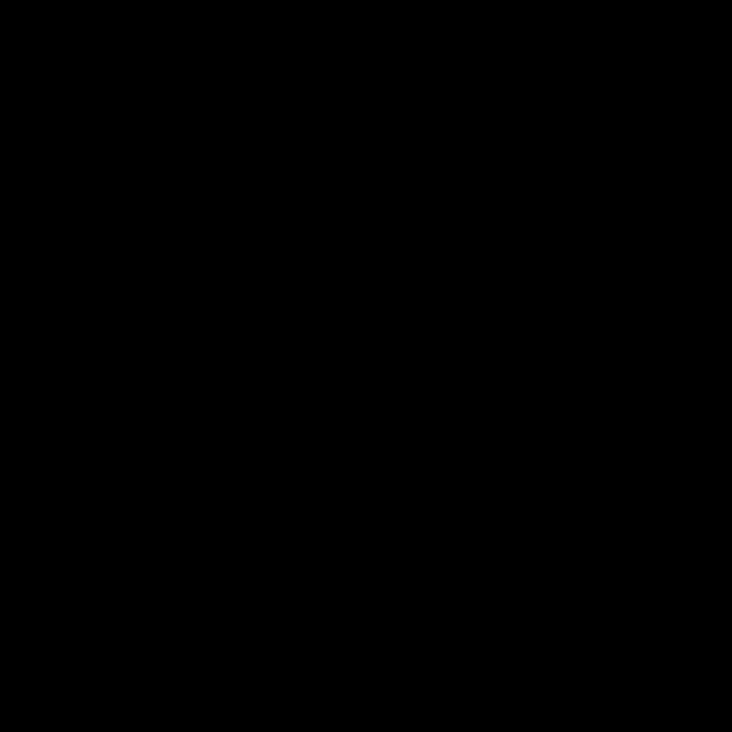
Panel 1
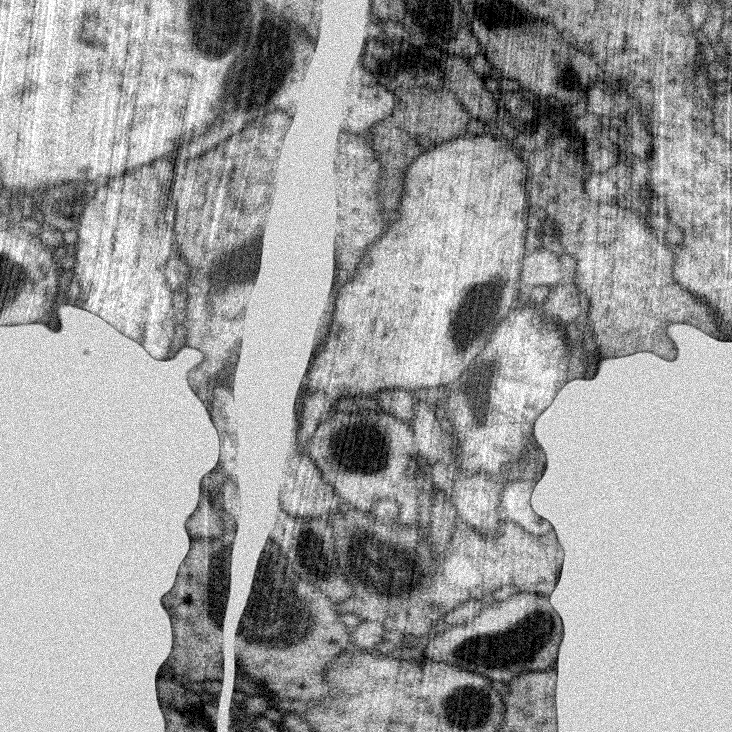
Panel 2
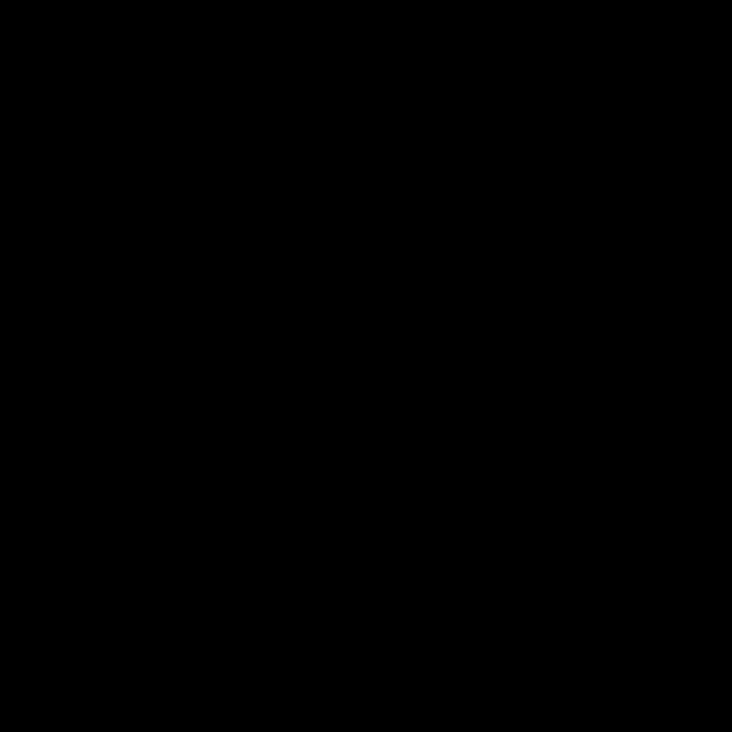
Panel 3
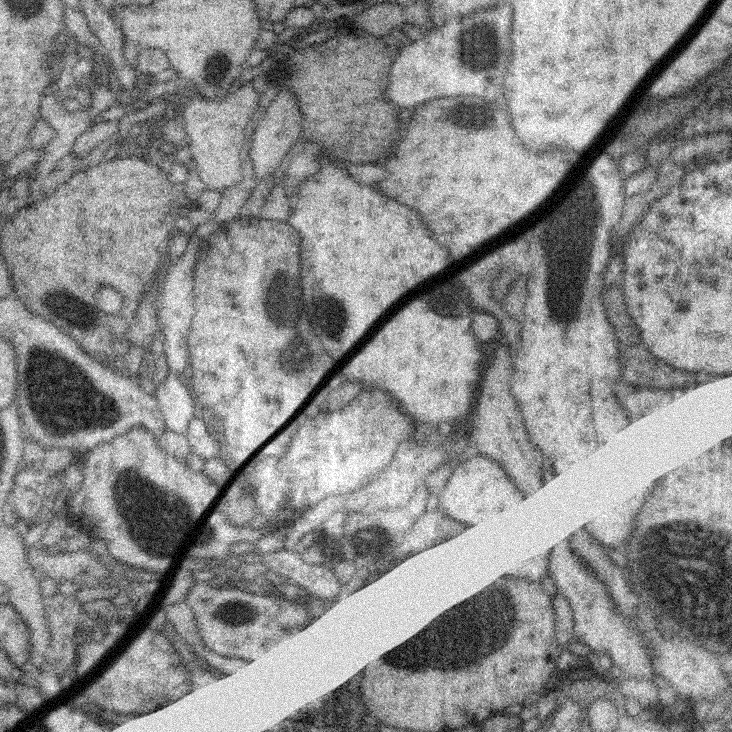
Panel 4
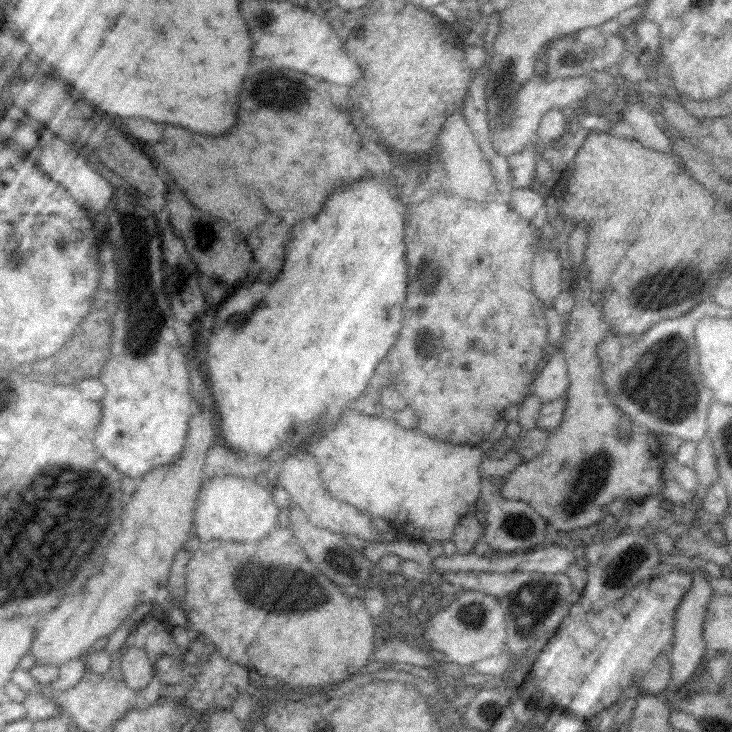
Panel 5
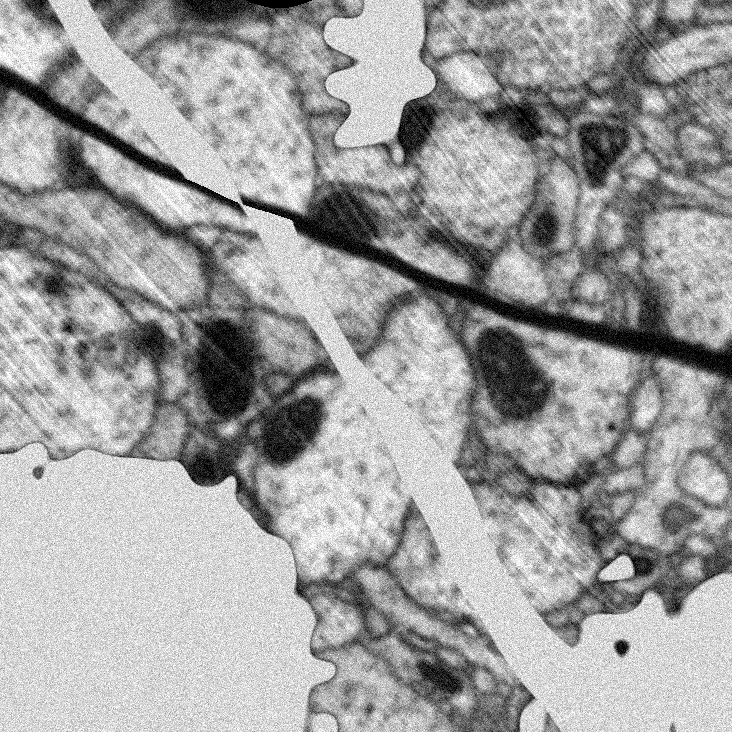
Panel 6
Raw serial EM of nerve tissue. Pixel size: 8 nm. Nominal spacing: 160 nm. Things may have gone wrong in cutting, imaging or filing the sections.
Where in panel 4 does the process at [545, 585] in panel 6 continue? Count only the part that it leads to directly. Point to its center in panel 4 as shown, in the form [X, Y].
[331, 456]

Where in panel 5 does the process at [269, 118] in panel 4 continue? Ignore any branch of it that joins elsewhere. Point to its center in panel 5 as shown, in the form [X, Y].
[471, 178]

